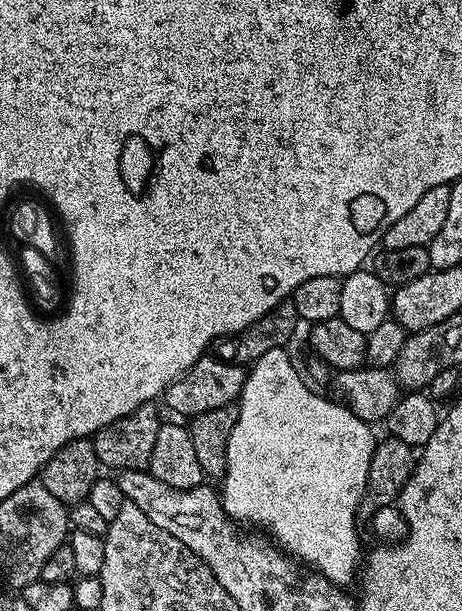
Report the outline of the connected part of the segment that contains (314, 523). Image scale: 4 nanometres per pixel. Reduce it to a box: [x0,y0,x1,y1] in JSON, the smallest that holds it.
[221,349,377,588]

